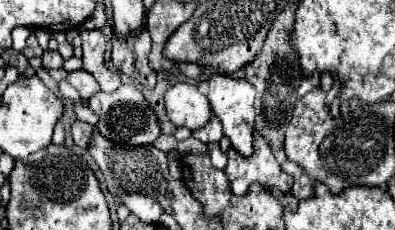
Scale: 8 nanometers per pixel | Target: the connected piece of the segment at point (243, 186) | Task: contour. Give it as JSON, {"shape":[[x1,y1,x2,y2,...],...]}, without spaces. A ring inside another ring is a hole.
{"shape":[[256,132,254,134,254,154,250,158,242,158,236,150,228,150,228,164,224,168,232,194,244,196,250,184,260,184,264,188,272,188,272,178,280,174,280,166,268,148,266,140]]}

